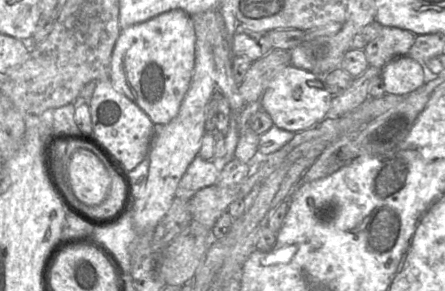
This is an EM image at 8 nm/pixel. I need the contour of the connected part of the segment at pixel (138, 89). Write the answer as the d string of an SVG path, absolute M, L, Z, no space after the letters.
M182 10L162 13L121 30L115 43L109 81L137 104L154 125L165 125L177 115L190 86L195 66L196 34L192 17Z

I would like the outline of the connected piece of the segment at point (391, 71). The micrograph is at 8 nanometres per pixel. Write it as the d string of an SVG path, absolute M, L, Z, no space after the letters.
M408 54L388 62L381 69L380 77L383 79L386 94L408 95L422 87L429 74L424 65Z

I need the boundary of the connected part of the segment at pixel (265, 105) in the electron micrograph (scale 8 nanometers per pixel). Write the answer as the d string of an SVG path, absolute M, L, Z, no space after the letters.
M290 65L274 76L258 100L261 108L270 115L274 126L297 133L326 118L334 96L325 86L324 75Z

